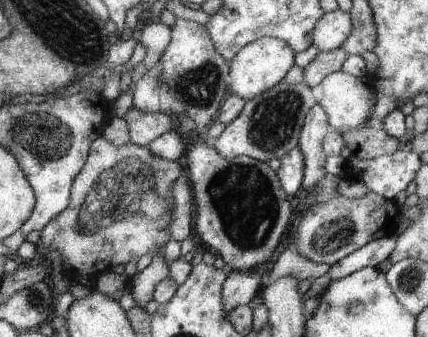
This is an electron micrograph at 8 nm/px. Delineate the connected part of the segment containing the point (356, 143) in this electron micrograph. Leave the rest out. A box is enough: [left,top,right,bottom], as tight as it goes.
[343,127,399,161]

